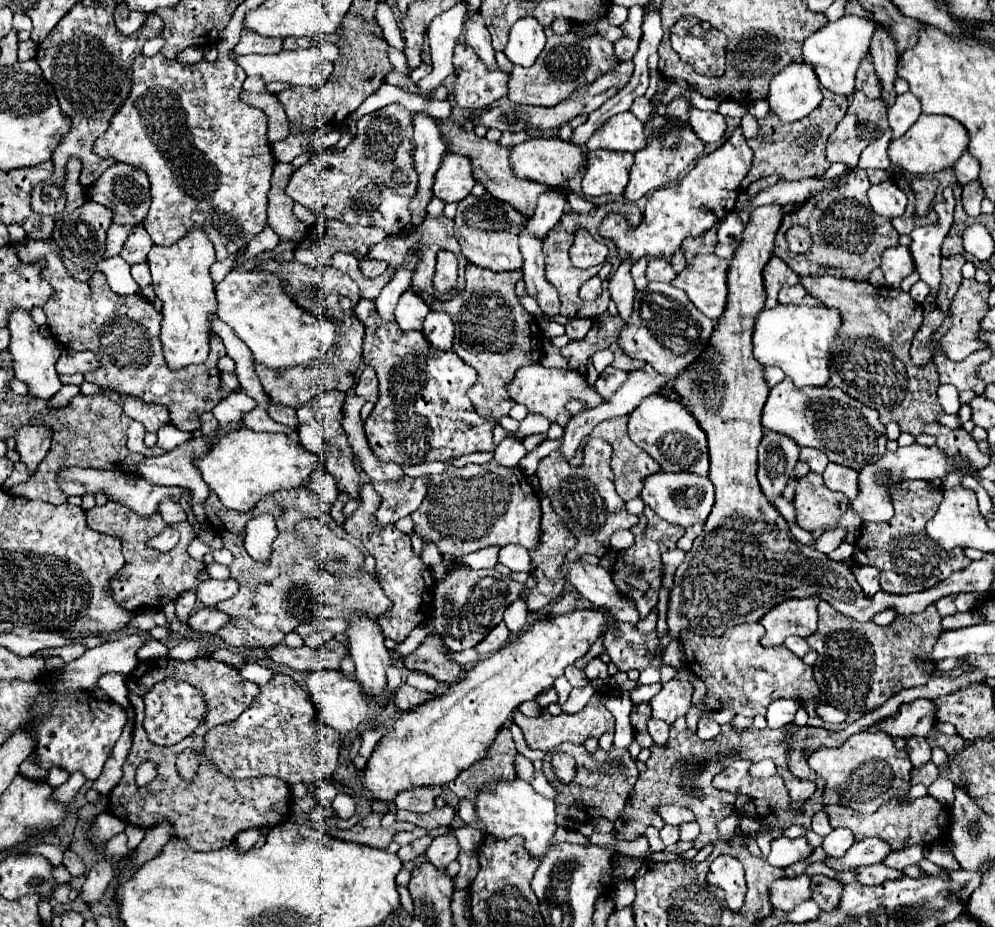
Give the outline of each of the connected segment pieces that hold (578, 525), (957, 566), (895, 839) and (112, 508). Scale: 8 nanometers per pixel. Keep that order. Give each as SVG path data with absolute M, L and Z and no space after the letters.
M590 438L584 446L582 466L572 468L568 462L564 462L564 458L560 458L558 450L546 456L538 466L542 494L550 498L552 510L562 518L570 534L578 540L576 546L566 554L568 562L576 562L586 552L602 556L608 550L608 540L614 530L632 528L638 524L638 516L628 514L624 500L614 490L610 456L612 446L608 442L604 442L602 438Z
M908 480L898 482L888 488L892 498L894 516L884 524L864 522L860 528L860 536L854 544L852 560L856 564L868 564L880 570L880 586L892 594L912 594L932 588L936 582L946 580L952 572L966 568L972 560L964 554L962 548L956 550L940 550L932 538L928 538L924 526L936 514L942 502L942 490L934 488L924 480Z
M930 796L918 798L906 806L900 804L900 800L892 800L892 802L886 802L886 806L880 806L880 810L876 810L874 814L862 814L844 806L824 806L824 812L828 814L832 828L840 828L840 826L850 828L854 832L856 842L868 836L876 836L888 842L892 850L906 848L906 842L910 842L910 846L918 842L924 842L924 844L942 842L944 834L948 832L948 810Z
M108 500L104 506L94 506L92 510L86 510L86 522L88 522L88 526L100 526L102 534L112 534L122 540L122 554L126 558L126 566L110 580L110 592L112 592L114 600L120 602L120 606L124 606L132 612L136 612L144 606L164 608L168 602L176 600L180 592L194 590L200 584L196 576L198 576L198 572L206 570L206 564L196 562L188 554L188 544L194 540L194 530L190 526L190 522L180 522L180 524L172 526L180 532L180 542L174 546L174 550L170 550L166 554L158 552L146 544L150 538L154 538L156 534L160 534L166 528L160 512L142 518L142 516L134 514L130 508L122 506L120 502Z

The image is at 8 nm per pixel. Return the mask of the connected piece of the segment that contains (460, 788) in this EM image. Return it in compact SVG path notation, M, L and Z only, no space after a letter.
M502 728L494 740L494 744L488 748L488 756L468 770L460 772L456 780L448 784L448 788L458 796L458 798L470 798L474 800L476 788L488 782L496 782L500 778L516 778L514 772L514 740L508 728Z

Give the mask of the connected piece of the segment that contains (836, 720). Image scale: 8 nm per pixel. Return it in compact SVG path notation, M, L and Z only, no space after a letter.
M822 704L816 708L816 712L824 722L832 722L832 724L840 724L840 722L844 722L848 718L844 712L840 712L840 710L832 708L832 706L822 706Z

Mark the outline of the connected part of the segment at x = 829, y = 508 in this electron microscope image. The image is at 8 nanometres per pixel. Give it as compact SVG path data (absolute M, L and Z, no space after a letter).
M808 472L798 480L794 492L796 524L810 532L820 526L836 528L838 520L846 512L846 502L844 494L836 494L824 486L820 474Z

